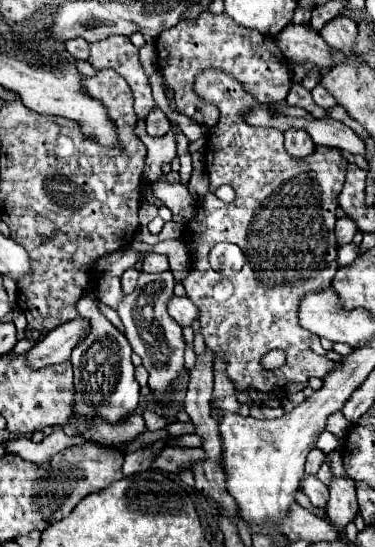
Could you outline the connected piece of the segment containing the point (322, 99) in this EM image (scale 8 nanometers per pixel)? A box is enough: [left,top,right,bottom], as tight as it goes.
[311,86,337,108]

